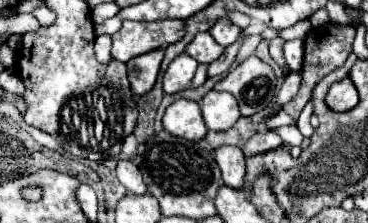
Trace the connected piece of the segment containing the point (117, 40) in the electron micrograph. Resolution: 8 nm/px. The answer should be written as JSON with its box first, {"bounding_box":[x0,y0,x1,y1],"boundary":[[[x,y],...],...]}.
{"bounding_box":[111,20,185,62],"boundary":[[[123,20],[117,34],[111,36],[111,56],[119,62],[129,62],[151,50],[167,48],[185,36],[183,20],[157,20],[157,22],[133,22]]]}

